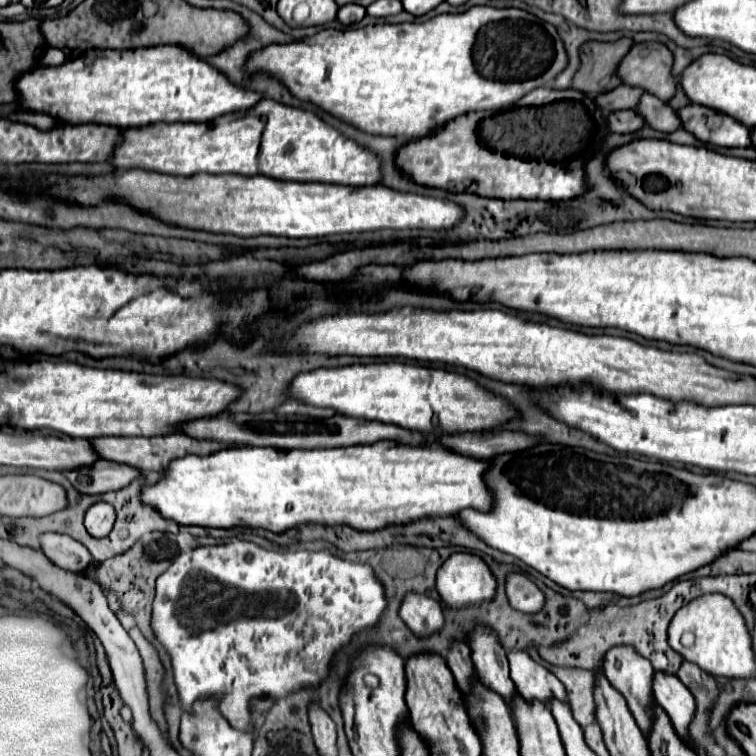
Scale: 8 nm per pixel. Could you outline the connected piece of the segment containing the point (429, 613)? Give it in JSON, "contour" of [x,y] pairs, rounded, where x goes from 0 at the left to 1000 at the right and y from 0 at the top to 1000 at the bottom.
{"contour":[[[537,784],[526,811],[550,840],[569,840],[587,824],[582,798],[558,784]]]}

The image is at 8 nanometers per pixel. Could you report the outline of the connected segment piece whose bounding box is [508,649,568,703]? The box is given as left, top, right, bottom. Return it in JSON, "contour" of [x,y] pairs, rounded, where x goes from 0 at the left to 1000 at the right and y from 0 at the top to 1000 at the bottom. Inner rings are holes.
{"contour":[[[693,858],[672,861],[672,877],[683,914],[693,925],[712,925],[725,930],[728,922],[738,922],[741,927],[751,927],[746,906],[722,882],[712,880]]]}

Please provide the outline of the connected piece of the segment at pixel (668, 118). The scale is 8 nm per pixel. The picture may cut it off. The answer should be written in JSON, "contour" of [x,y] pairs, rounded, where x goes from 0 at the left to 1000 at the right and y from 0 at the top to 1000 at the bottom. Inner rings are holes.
{"contour":[[[852,123],[841,139],[841,149],[852,157],[854,165],[860,165],[868,173],[878,173],[878,176],[889,176],[899,168],[899,157],[897,149],[884,142],[878,134],[873,134],[870,128],[862,128],[860,123]]]}

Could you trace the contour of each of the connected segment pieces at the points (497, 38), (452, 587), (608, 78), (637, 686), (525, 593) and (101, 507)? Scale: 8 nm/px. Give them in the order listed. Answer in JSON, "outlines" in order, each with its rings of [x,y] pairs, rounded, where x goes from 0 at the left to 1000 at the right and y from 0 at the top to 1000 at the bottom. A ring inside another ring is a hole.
{"outlines":[[[[624,9],[603,20],[577,20],[561,30],[508,30],[458,41],[429,38],[397,54],[360,57],[352,65],[336,67],[323,91],[328,91],[328,97],[347,94],[368,102],[392,131],[410,134],[481,176],[519,179],[542,187],[566,179],[571,171],[579,171],[587,160],[595,160],[595,155],[606,155],[608,149],[630,144],[669,144],[698,120],[728,110],[751,83],[743,54],[735,60],[738,52],[741,49],[728,30],[714,28],[690,12]]],[[[598,731],[579,753],[579,784],[601,806],[635,800],[653,790],[656,766],[632,734]]],[[[831,49],[810,57],[775,54],[767,65],[767,91],[757,102],[757,118],[786,128],[820,112],[812,94],[825,70],[831,70],[831,62],[836,62],[836,52]]],[[[815,853],[815,856],[810,856],[810,858],[802,861],[802,866],[799,866],[799,880],[796,880],[796,882],[799,882],[799,893],[804,896],[804,901],[825,919],[825,925],[828,925],[828,930],[831,930],[839,951],[841,951],[841,956],[847,959],[849,970],[854,972],[854,970],[857,970],[854,964],[862,959],[862,951],[860,951],[862,927],[865,927],[865,922],[862,922],[862,909],[860,909],[862,890],[865,890],[862,877],[860,877],[854,869],[844,866],[836,853]]],[[[672,758],[667,776],[680,806],[690,811],[712,811],[720,803],[720,784],[690,758],[685,766],[683,758]]],[[[130,663],[122,671],[116,671],[114,681],[111,681],[111,694],[116,702],[142,702],[146,704],[149,698],[153,687],[153,676],[148,668]],[[130,697],[130,700],[122,700]]]]}

